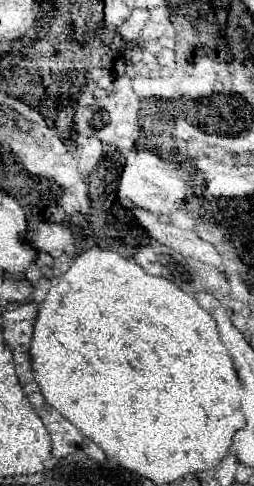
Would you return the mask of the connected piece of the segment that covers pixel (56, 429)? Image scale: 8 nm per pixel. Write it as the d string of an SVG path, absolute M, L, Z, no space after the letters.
M44 403L40 407L40 413L42 413L42 419L50 431L50 437L52 437L50 455L60 459L60 457L74 453L76 447L82 443L84 435L66 417L62 417L56 409L52 409L48 403Z

